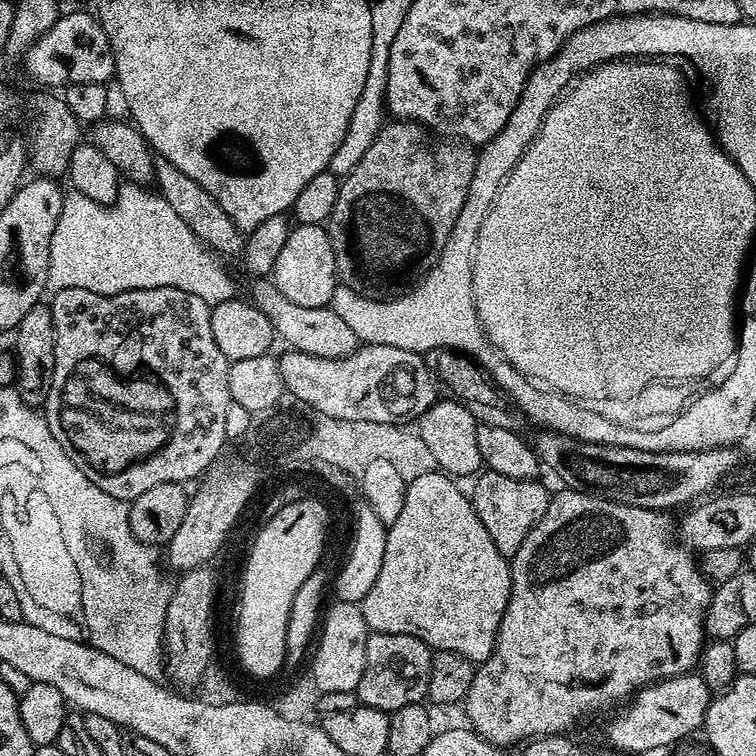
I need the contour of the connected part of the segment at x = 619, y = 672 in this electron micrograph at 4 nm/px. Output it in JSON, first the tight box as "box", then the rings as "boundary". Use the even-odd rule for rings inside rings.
{"box":[462,490,713,749],"boundary":[[[560,490],[553,495],[546,506],[546,514],[526,534],[526,542],[518,546],[518,550],[510,557],[512,565],[512,581],[510,582],[510,598],[506,602],[506,610],[502,614],[502,622],[498,626],[496,648],[477,667],[474,682],[470,682],[470,690],[462,701],[462,709],[468,715],[467,723],[473,732],[477,732],[483,740],[489,740],[497,748],[511,749],[512,744],[523,745],[535,736],[562,736],[571,733],[572,727],[579,720],[592,716],[595,712],[604,712],[607,708],[615,709],[636,695],[646,684],[655,684],[667,676],[683,676],[691,673],[700,663],[700,654],[706,643],[704,617],[708,614],[708,604],[712,600],[713,585],[700,573],[697,557],[683,544],[677,542],[674,531],[674,520],[667,511],[659,508],[643,508],[619,504],[601,496],[591,496],[585,492]]]}

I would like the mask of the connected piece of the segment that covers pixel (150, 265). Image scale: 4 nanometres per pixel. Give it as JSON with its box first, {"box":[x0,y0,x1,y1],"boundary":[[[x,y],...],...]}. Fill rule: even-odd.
{"box":[48,182,238,306],"boundary":[[[124,182],[120,185],[115,202],[110,205],[90,202],[90,198],[85,196],[65,195],[62,214],[58,214],[58,226],[54,226],[54,234],[50,238],[48,288],[52,292],[90,290],[94,294],[113,296],[130,290],[170,286],[186,290],[186,294],[194,294],[202,298],[202,302],[215,306],[238,296],[231,274],[220,262],[221,257],[195,236],[158,191],[143,184]]]}

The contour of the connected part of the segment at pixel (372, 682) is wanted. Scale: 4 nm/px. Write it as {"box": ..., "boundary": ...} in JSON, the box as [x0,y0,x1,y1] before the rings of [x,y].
{"box":[356,631,433,714],"boundary":[[[369,631],[366,642],[366,670],[358,682],[356,694],[365,708],[382,710],[389,714],[402,710],[402,706],[421,703],[430,686],[430,662],[433,649],[426,642],[410,634],[386,634]]]}

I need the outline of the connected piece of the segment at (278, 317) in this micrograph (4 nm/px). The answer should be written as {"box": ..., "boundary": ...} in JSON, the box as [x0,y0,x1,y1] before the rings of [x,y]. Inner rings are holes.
{"box":[251,278,358,358],"boundary":[[[256,278],[251,281],[251,303],[255,304],[266,318],[270,318],[270,326],[275,330],[277,337],[285,340],[287,347],[293,352],[302,354],[318,354],[318,358],[346,358],[346,354],[354,354],[358,341],[354,330],[338,318],[336,311],[327,306],[314,309],[313,307],[298,306],[290,302],[277,286],[268,278]]]}

